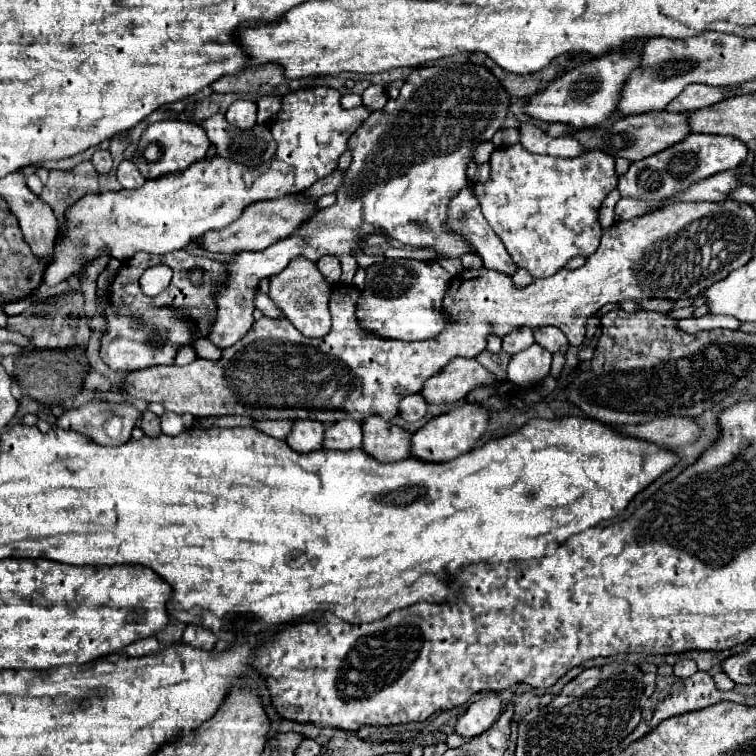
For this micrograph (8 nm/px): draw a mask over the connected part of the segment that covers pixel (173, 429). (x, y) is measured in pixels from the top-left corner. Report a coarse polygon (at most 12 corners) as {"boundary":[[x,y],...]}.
{"boundary":[[166,411],[161,417],[161,431],[177,436],[195,426],[191,414]]}

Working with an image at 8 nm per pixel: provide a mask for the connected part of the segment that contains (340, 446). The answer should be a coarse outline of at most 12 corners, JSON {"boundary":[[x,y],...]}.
{"boundary":[[333,422],[325,430],[323,448],[361,448],[361,424]]}

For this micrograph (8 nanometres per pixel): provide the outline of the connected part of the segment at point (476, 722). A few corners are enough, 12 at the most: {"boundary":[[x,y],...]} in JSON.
{"boundary":[[499,694],[473,702],[457,720],[455,734],[475,738],[501,712]]}

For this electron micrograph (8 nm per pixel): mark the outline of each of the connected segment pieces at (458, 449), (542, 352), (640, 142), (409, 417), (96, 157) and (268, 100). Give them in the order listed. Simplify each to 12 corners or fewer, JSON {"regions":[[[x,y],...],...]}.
{"regions":[[[463,404],[411,438],[411,456],[453,460],[475,448],[487,412]],[[539,344],[515,354],[507,380],[529,386],[543,380],[551,354]],[[689,114],[625,116],[575,130],[585,150],[643,160],[689,136]],[[421,394],[405,396],[399,414],[405,422],[425,416],[427,404]],[[97,150],[91,158],[97,174],[109,174],[113,160],[109,150]],[[281,98],[257,100],[257,124],[273,124]]]}

